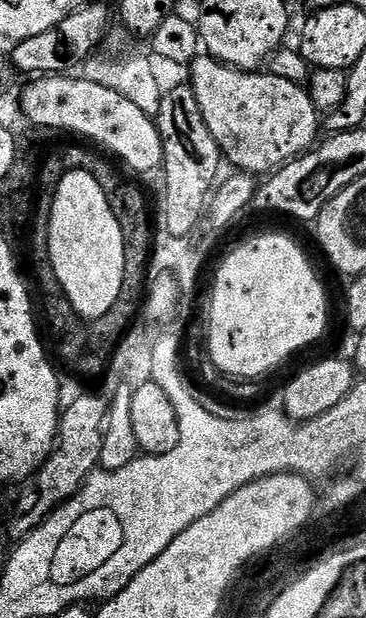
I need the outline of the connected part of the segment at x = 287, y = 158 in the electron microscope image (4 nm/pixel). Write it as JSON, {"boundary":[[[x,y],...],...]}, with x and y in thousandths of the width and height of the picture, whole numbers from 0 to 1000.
{"boundary":[[[568,86],[541,87],[511,120],[514,139],[533,150],[533,163],[544,163],[544,183],[555,183],[566,209],[577,209],[577,222],[650,278],[721,285],[814,257],[869,230],[866,210],[883,206],[883,193],[825,136],[710,113],[656,115]]]}

